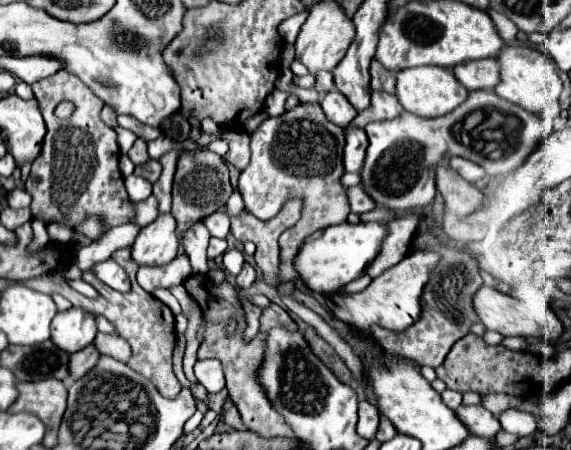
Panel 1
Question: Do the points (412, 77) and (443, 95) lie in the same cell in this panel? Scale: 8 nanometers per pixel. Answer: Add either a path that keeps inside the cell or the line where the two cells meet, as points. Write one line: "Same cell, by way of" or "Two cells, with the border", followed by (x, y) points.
Same cell, by way of (430, 83)

